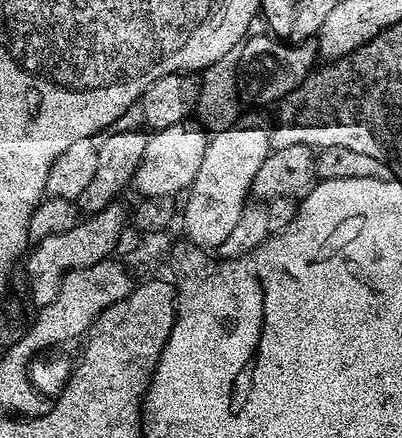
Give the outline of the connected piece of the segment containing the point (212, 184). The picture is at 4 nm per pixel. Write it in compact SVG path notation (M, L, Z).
M242 123L223 127L209 136L207 153L189 190L185 192L186 208L181 208L180 223L186 226L185 238L205 249L216 249L230 236L240 213L251 198L256 171L272 150L271 128L258 123Z

